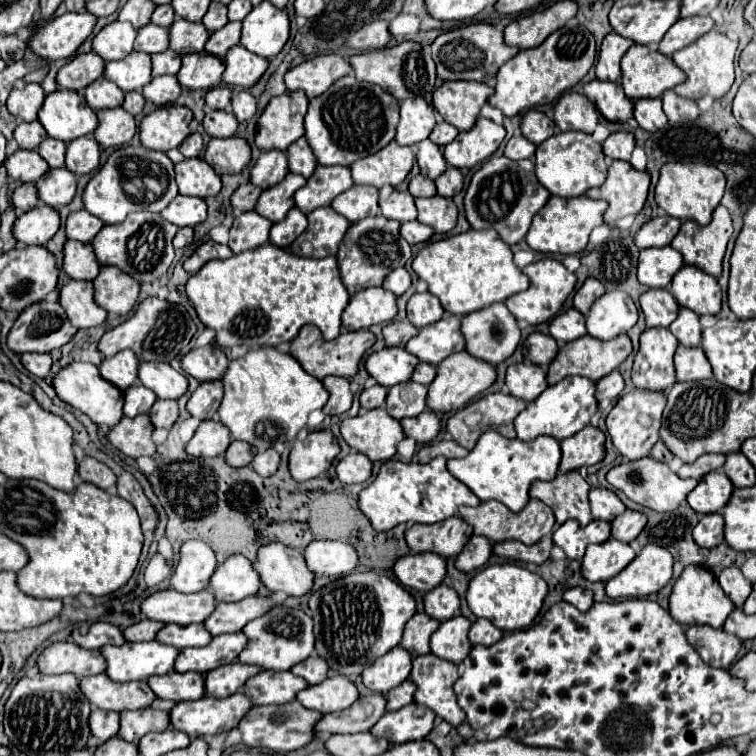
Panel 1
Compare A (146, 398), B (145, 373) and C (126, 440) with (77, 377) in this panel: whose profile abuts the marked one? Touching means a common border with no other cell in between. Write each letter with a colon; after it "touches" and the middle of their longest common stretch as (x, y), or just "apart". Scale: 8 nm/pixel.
A: touches (122, 403)
B: apart
C: touches (116, 423)

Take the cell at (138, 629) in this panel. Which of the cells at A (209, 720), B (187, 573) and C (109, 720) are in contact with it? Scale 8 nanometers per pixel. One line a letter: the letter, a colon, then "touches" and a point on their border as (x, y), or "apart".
A: apart
B: apart
C: apart

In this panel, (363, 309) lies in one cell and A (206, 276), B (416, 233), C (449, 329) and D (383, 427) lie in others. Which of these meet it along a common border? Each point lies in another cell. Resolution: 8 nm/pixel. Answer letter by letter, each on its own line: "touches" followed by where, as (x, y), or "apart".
A: touches (341, 313)
B: apart
C: apart
D: apart

